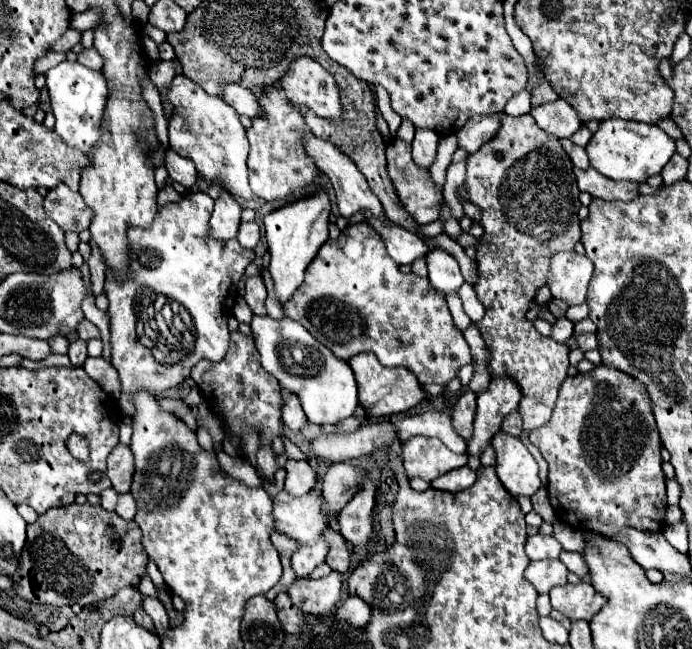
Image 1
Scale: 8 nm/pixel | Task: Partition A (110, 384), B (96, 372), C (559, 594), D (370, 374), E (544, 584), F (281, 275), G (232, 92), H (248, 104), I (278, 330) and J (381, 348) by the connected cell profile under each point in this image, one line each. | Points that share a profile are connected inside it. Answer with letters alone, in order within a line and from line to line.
A B
C
D
E
F
G H
I
J

